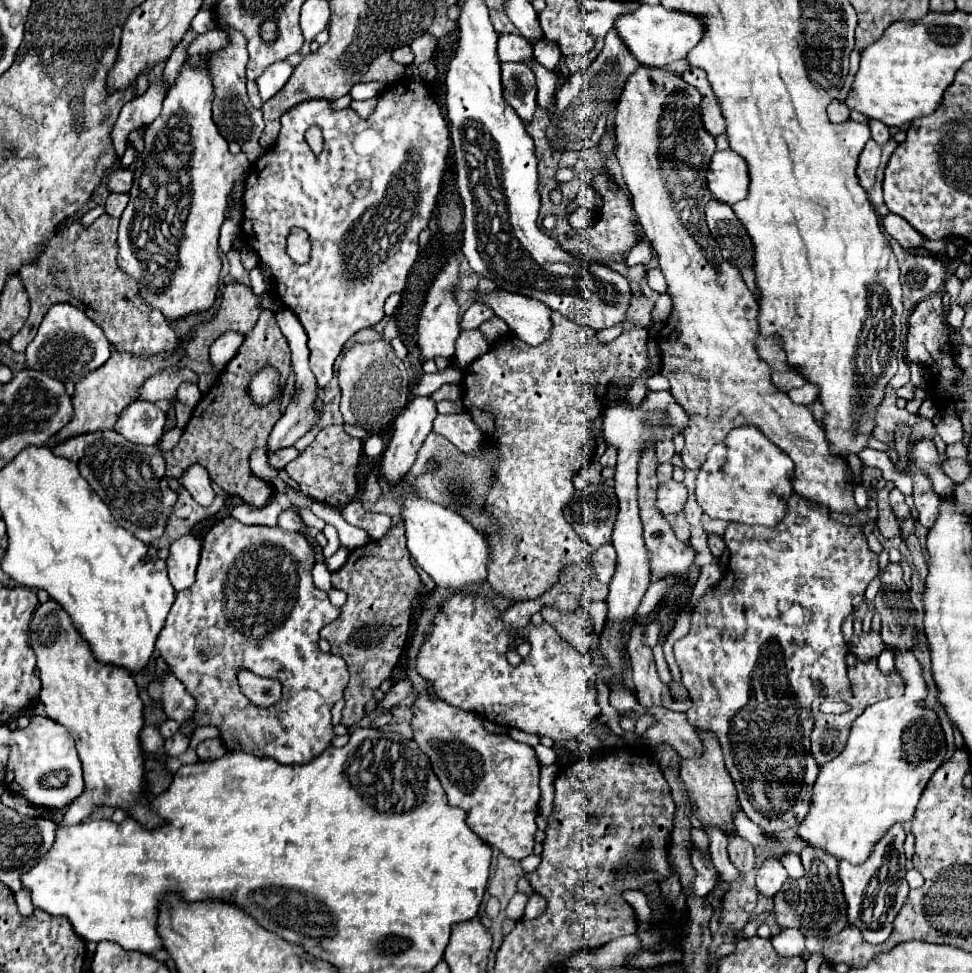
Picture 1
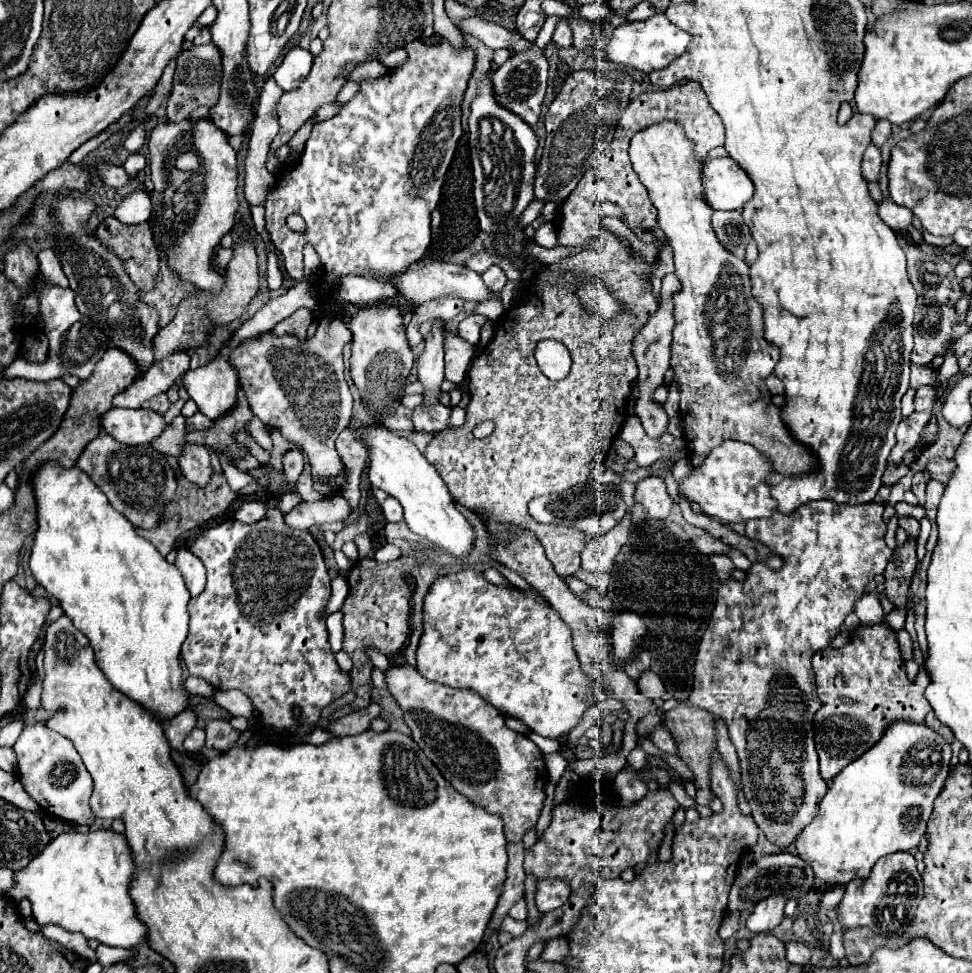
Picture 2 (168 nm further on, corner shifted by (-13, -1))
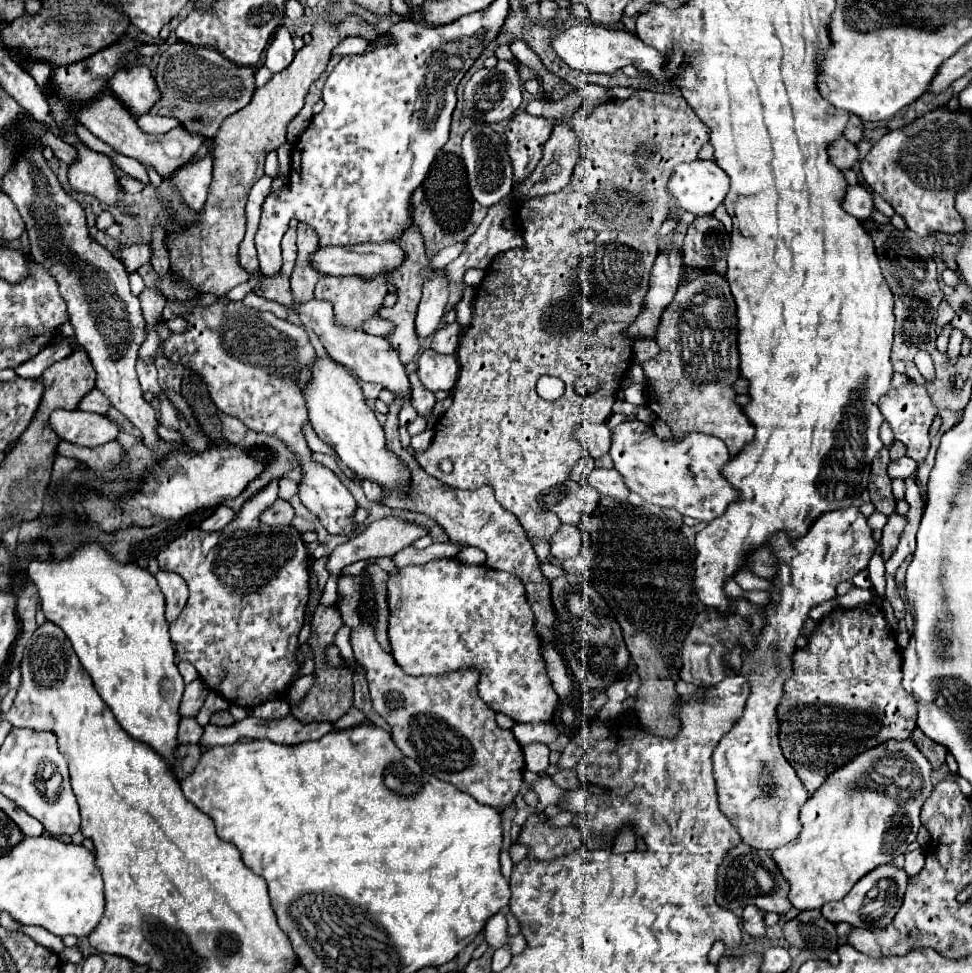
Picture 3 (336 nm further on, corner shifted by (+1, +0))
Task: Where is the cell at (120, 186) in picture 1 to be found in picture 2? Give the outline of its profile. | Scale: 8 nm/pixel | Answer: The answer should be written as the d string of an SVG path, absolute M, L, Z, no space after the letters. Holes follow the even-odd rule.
M99 165L99 173L101 173L101 179L105 181L105 185L109 187L123 187L129 183L129 175L123 167L117 167L117 165Z

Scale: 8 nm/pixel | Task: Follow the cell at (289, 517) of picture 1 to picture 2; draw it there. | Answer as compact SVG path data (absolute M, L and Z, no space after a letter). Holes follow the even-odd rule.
M327 497L317 503L303 503L301 501L295 509L291 509L291 513L285 515L285 523L293 529L309 529L313 525L329 521L331 507L333 507L333 501Z

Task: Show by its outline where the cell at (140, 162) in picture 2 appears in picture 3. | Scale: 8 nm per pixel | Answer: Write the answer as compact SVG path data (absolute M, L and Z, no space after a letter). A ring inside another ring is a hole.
M124 175L119 178L119 184L126 192L134 194L140 192L144 188L144 184L135 178Z

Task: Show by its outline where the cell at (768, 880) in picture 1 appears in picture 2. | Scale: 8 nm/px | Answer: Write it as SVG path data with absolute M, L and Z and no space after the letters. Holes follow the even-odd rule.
M771 895L759 901L759 905L755 905L753 913L747 919L747 929L751 929L753 933L771 931L781 923L783 907L785 907L785 897L779 897L779 895Z

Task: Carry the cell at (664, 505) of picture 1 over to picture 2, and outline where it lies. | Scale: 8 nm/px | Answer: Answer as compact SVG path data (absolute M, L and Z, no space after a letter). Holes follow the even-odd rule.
M647 477L639 481L635 489L635 501L641 503L653 519L665 519L675 505L661 477Z

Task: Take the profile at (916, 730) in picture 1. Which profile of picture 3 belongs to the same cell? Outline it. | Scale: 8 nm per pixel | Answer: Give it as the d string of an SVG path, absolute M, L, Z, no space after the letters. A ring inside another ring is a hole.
M903 740L903 752L891 752L885 744L875 746L833 772L833 776L829 776L829 780L825 780L825 784L821 784L821 788L817 788L817 792L811 794L803 804L803 830L799 838L787 846L773 850L771 854L789 884L789 902L793 904L793 908L799 912L819 910L825 902L841 900L873 868L893 864L897 856L905 854L907 846L917 838L917 830L921 826L921 806L929 798L931 790L931 764L911 740ZM873 766L875 788L871 790L867 788L867 782Z

